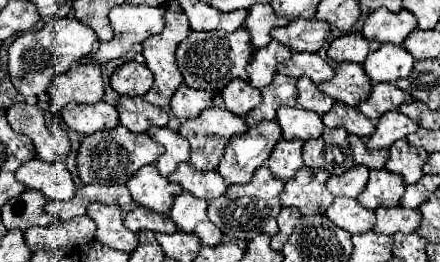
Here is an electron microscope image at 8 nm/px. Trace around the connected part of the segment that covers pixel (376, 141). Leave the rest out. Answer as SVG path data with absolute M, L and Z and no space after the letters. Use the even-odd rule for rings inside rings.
M401 111L385 113L383 117L379 117L375 125L377 125L375 133L369 139L365 139L365 145L369 149L389 149L397 139L405 139L407 135L419 129L419 125Z

